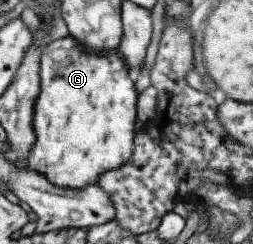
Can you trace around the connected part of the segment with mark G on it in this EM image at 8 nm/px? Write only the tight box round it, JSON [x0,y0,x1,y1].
[30,33,137,189]

